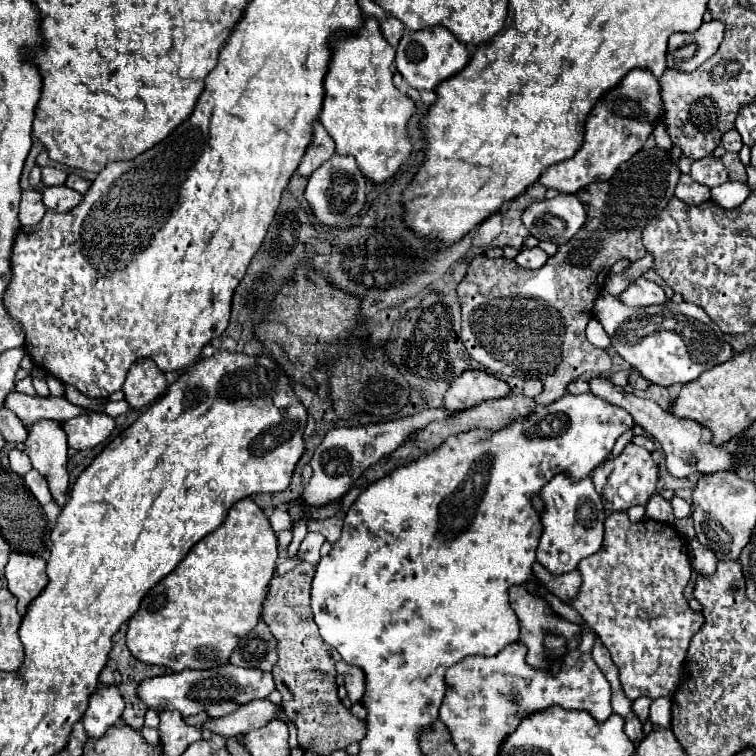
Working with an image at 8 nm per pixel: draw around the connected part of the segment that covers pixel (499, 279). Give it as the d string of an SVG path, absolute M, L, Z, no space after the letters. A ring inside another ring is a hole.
M658 146L644 148L642 152L632 156L626 164L622 164L622 168L618 168L618 172L614 174L614 180L606 180L602 184L590 184L590 186L582 188L582 192L578 192L582 204L588 210L588 220L580 228L580 232L576 232L574 238L570 238L566 244L558 246L558 252L552 258L548 258L548 262L542 268L526 270L508 258L490 260L486 256L476 256L468 266L468 274L458 284L458 300L462 306L462 342L464 342L468 354L476 362L484 364L492 374L518 378L518 368L510 368L510 364L522 364L522 368L534 368L536 378L540 378L544 382L544 390L542 390L542 394L538 394L534 398L524 398L521 394L513 394L506 398L500 398L500 400L486 400L474 408L468 408L468 410L456 414L454 420L428 424L422 432L416 432L412 438L408 438L392 454L392 460L396 460L396 462L416 460L422 454L440 448L440 444L448 436L470 432L474 428L502 430L502 428L510 426L516 418L530 416L538 404L548 406L548 404L556 402L560 396L564 396L566 386L572 380L576 380L578 376L582 376L584 372L594 372L594 374L608 372L610 364L612 364L610 356L606 354L606 350L592 346L584 336L584 328L592 316L590 314L592 304L600 292L598 280L602 280L602 286L604 286L610 266L614 262L618 262L620 258L628 258L628 260L636 262L646 254L646 248L642 244L642 228L654 216L658 216L664 210L666 202L674 196L674 188L680 180L680 174L682 172L676 166L676 158L672 152L666 152Z

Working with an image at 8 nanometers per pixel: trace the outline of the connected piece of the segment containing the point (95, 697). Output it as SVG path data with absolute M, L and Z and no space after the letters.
M100 684L96 692L90 694L88 708L84 712L82 724L90 738L100 738L110 726L114 726L124 710L124 700L116 686Z

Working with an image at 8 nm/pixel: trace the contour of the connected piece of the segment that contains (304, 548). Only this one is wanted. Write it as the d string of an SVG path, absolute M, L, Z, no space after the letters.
M308 532L306 538L302 540L300 548L298 548L298 558L310 562L310 564L318 564L320 560L320 548L326 542L326 538L320 532Z

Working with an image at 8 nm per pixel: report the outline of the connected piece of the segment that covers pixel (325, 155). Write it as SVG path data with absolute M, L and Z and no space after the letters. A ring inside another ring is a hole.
M314 122L314 140L308 146L298 166L298 174L304 178L310 178L312 172L318 170L332 154L334 154L334 140L328 136L328 132L322 128L320 122Z

